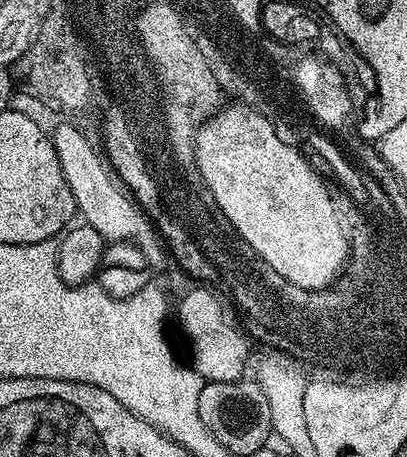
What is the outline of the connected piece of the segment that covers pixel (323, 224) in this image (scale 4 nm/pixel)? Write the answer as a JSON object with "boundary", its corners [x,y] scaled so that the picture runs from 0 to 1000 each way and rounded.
{"boundary":[[[558,239],[550,256],[531,263],[531,274],[511,274],[511,282],[491,291],[491,372],[511,387],[516,422],[531,422],[531,451],[565,479],[585,514],[595,514],[629,554],[649,554],[651,573],[713,619],[752,632],[803,632],[845,589],[835,569],[860,540],[835,521],[838,499],[826,501],[816,455],[828,442],[821,438],[806,449],[821,435],[818,425],[774,379],[769,354],[747,357],[717,326],[698,326],[698,317],[668,300],[668,280],[649,274],[629,247],[609,247],[609,239]]]}

